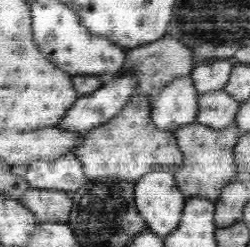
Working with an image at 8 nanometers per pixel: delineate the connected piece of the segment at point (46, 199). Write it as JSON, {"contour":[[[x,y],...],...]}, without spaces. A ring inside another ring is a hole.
{"contour":[[[29,187],[19,202],[31,210],[38,223],[68,223],[74,203],[71,194],[62,190],[34,189]]]}

